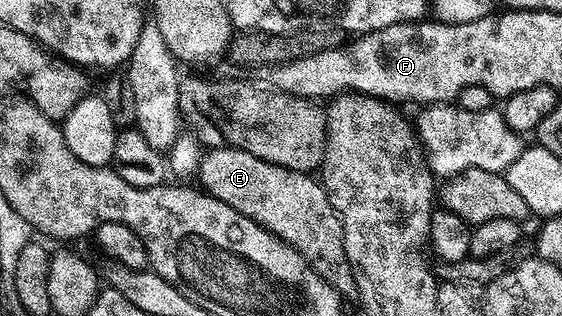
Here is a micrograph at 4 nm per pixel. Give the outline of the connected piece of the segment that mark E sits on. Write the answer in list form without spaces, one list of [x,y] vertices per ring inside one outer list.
[[[208,148],[201,157],[198,165],[200,180],[204,183],[203,191],[214,197],[216,200],[226,202],[238,214],[250,218],[259,228],[265,228],[277,239],[289,245],[313,268],[317,274],[332,287],[335,292],[339,292],[341,297],[355,297],[358,289],[356,287],[356,276],[352,273],[352,267],[346,256],[346,246],[344,245],[344,231],[340,225],[340,215],[334,210],[334,206],[328,197],[328,191],[323,183],[315,175],[298,170],[283,168],[277,164],[266,162],[262,158],[254,158],[246,150],[237,148]]]

